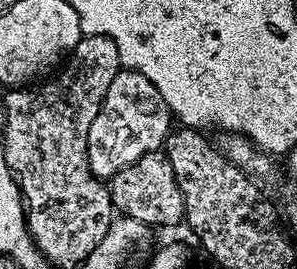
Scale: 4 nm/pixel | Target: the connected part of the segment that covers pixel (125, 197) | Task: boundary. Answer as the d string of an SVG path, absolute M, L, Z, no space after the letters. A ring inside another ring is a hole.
M166 151L150 152L137 162L125 166L117 175L110 177L111 206L119 216L128 216L137 222L154 226L164 224L171 228L174 224L182 225L185 220L181 186L177 186L177 174L173 174Z

